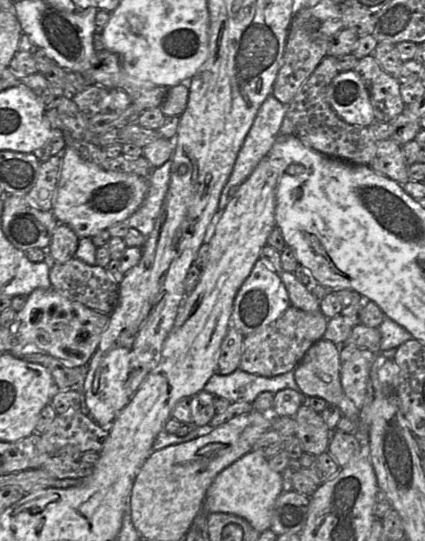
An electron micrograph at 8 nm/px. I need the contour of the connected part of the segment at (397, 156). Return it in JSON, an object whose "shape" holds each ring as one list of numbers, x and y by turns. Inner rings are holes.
{"shape":[[392,139,377,141,376,154,370,167,378,173,404,185,408,182,408,166,402,146]]}

